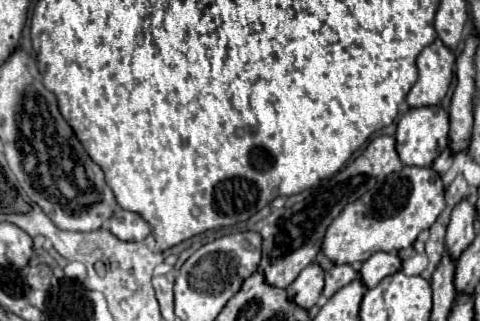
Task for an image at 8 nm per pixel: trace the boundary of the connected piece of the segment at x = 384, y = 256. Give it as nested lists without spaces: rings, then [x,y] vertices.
[[[375,253],[373,257],[369,257],[369,261],[363,263],[361,279],[367,289],[373,289],[381,279],[401,271],[401,265],[403,261],[397,253]]]

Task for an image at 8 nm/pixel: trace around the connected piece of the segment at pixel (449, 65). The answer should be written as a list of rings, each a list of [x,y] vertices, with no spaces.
[[[435,39],[431,45],[427,45],[417,57],[419,79],[407,95],[409,107],[439,105],[451,85],[453,67],[455,53],[441,39]]]

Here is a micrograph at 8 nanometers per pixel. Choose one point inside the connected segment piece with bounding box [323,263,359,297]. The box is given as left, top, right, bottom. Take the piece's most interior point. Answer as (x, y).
(341, 275)

